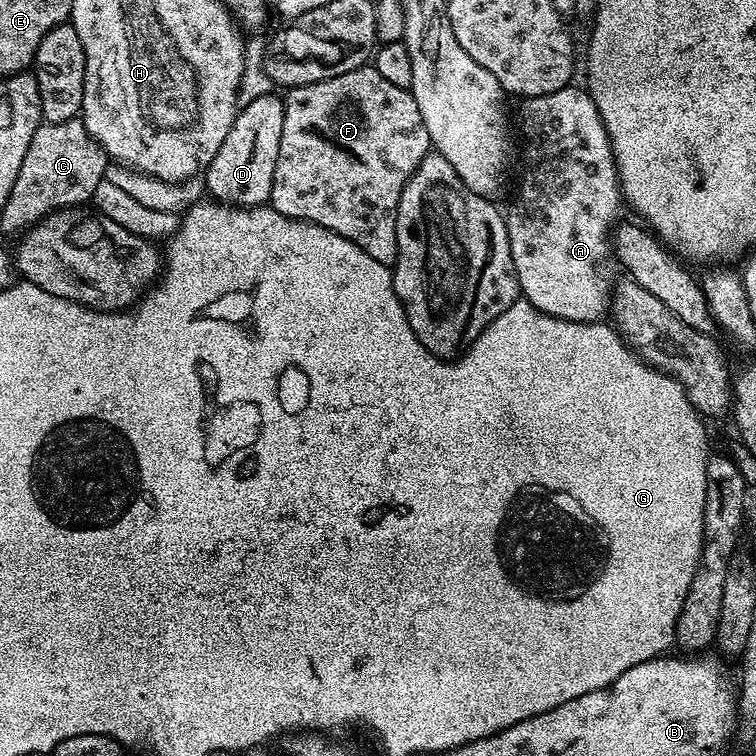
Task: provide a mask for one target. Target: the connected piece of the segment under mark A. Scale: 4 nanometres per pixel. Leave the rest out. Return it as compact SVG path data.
M569 86L562 90L554 90L554 94L530 96L523 101L520 108L520 132L524 135L524 173L520 176L520 189L516 192L516 205L507 209L506 223L510 238L510 254L514 262L516 277L520 283L520 295L537 308L559 320L569 320L575 324L594 324L603 321L610 312L610 301L614 281L617 279L618 264L614 259L614 244L610 237L618 224L616 215L622 208L620 178L616 170L616 159L612 153L612 143L606 134L606 126L598 114L598 106L594 106L594 98L583 87Z

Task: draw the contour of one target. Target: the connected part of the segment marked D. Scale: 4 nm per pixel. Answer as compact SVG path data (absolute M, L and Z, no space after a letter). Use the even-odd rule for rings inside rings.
M276 94L254 98L237 111L230 126L230 134L218 146L218 154L202 173L213 201L237 208L258 208L272 199L274 166L278 166L278 146L282 142L283 99Z

